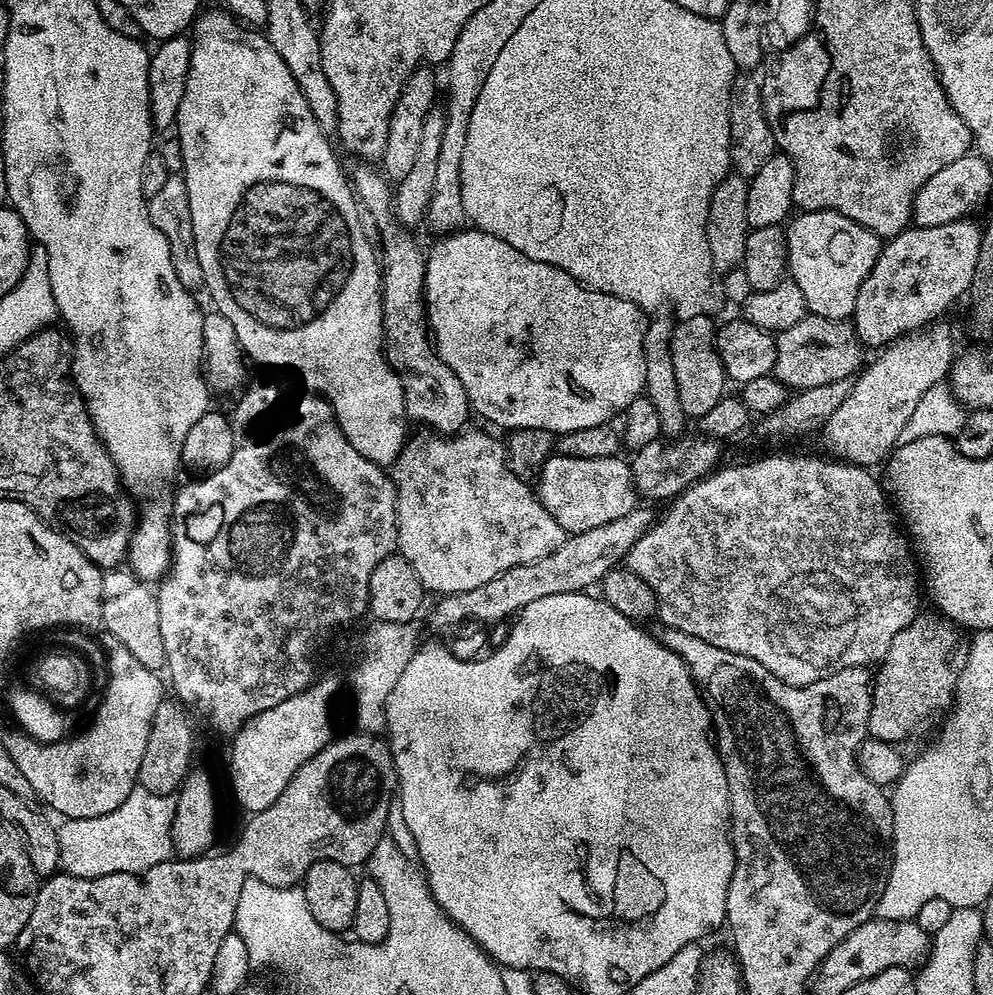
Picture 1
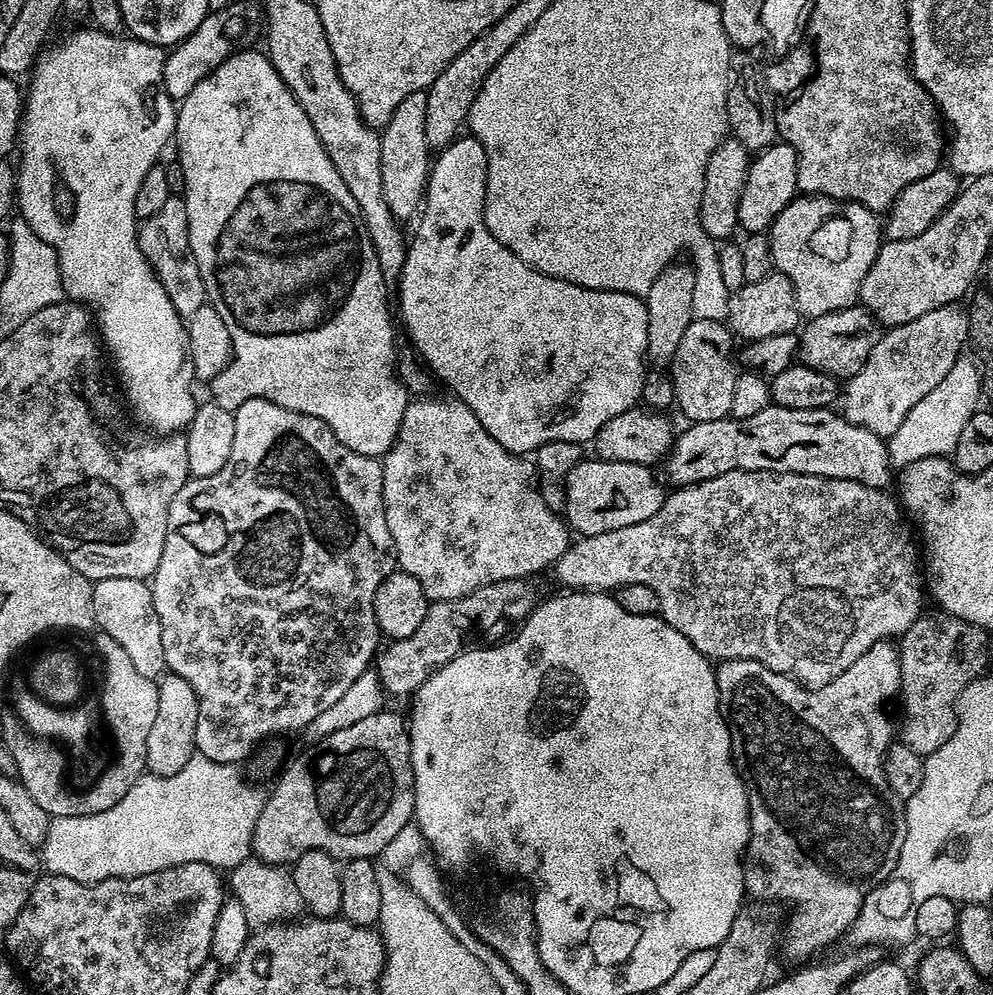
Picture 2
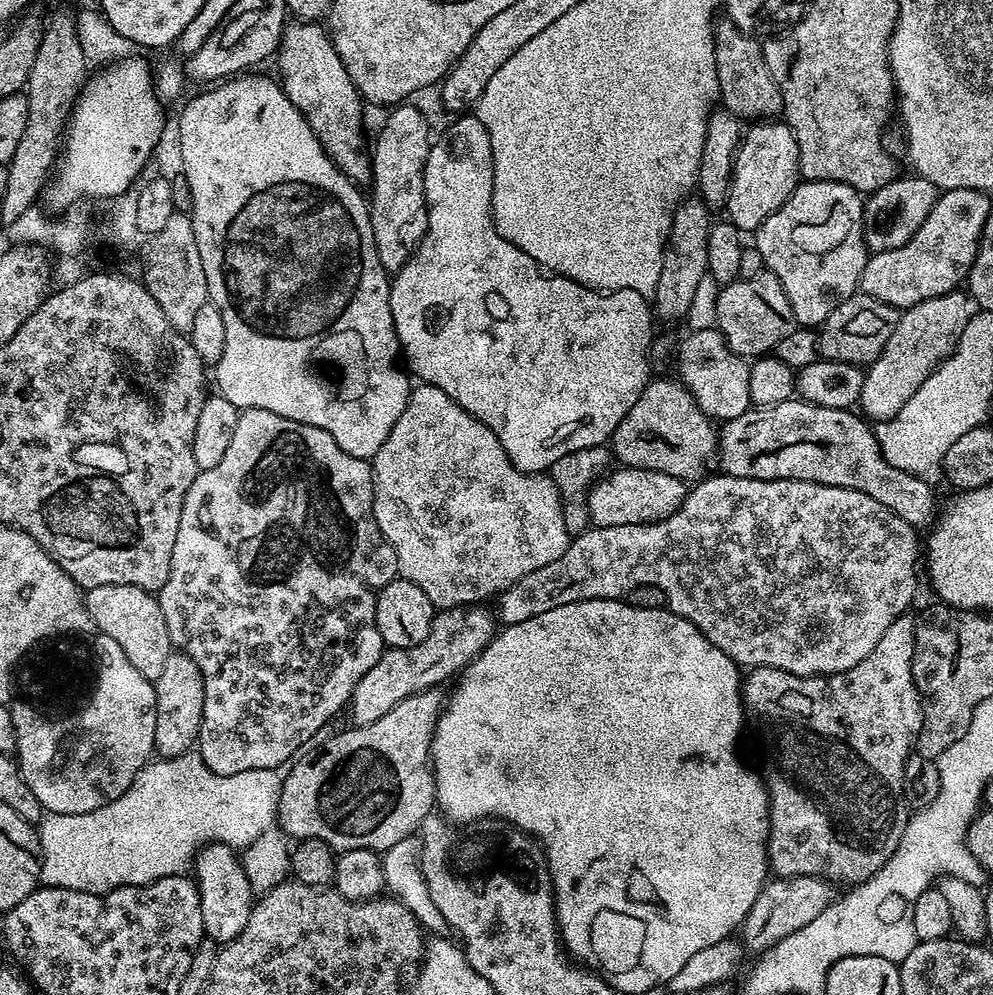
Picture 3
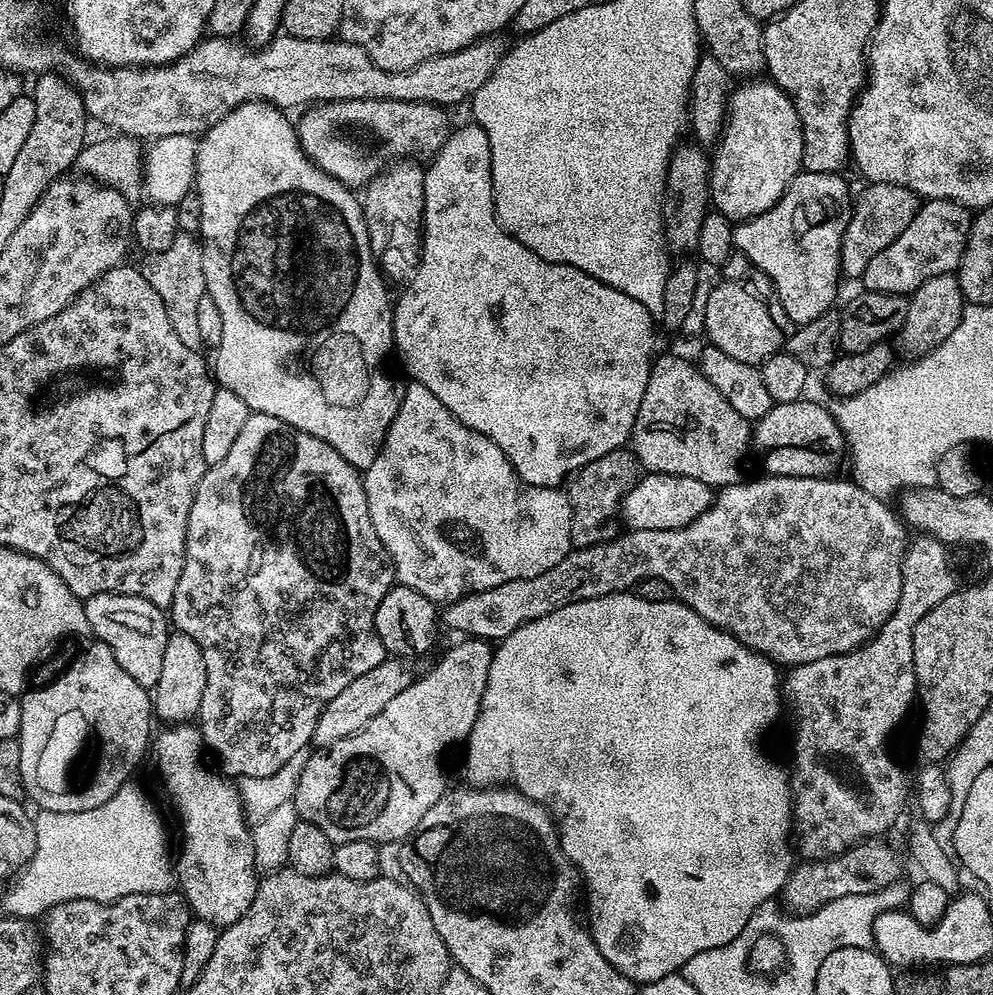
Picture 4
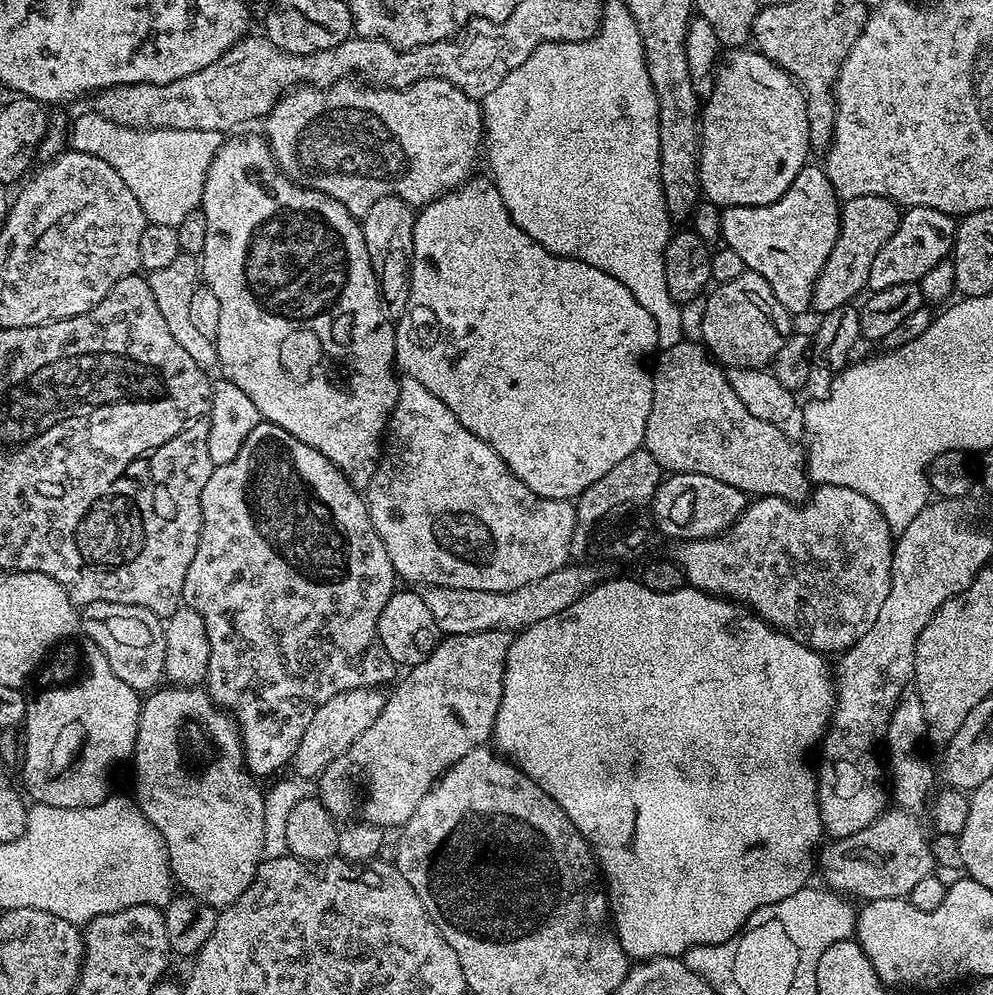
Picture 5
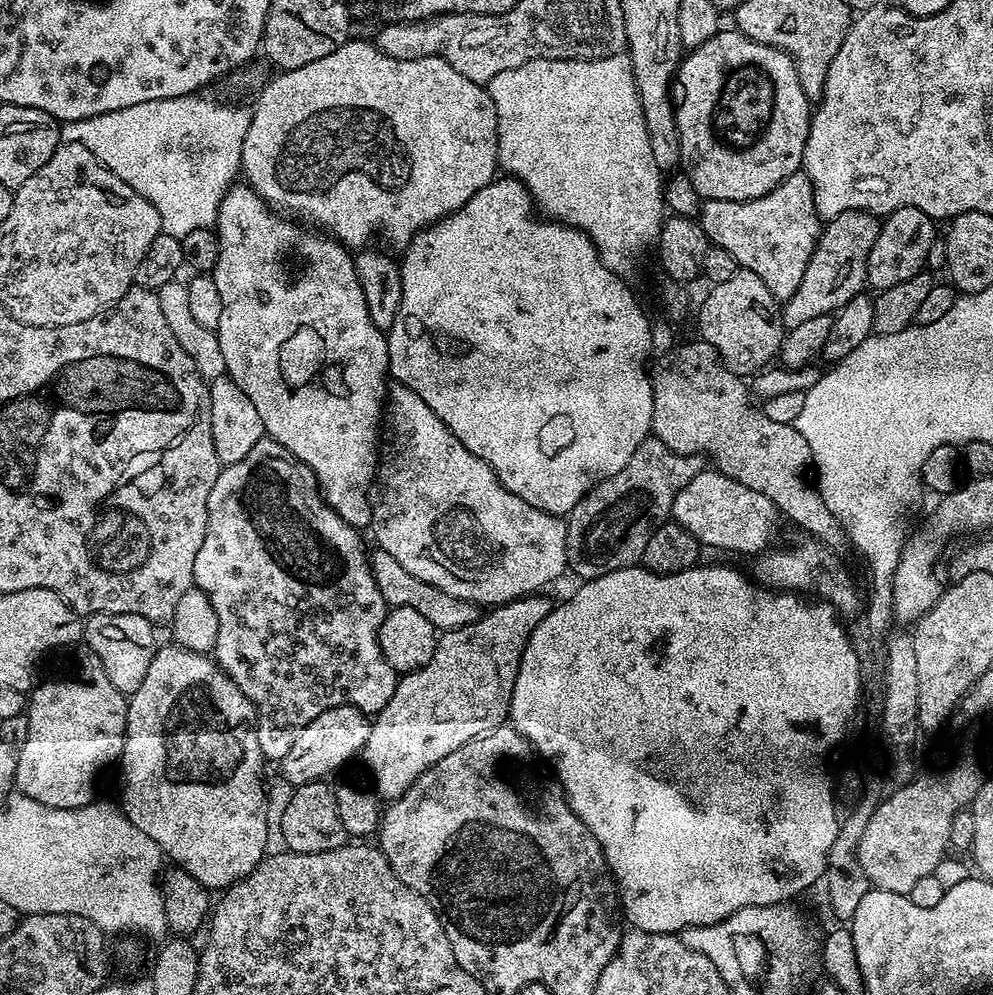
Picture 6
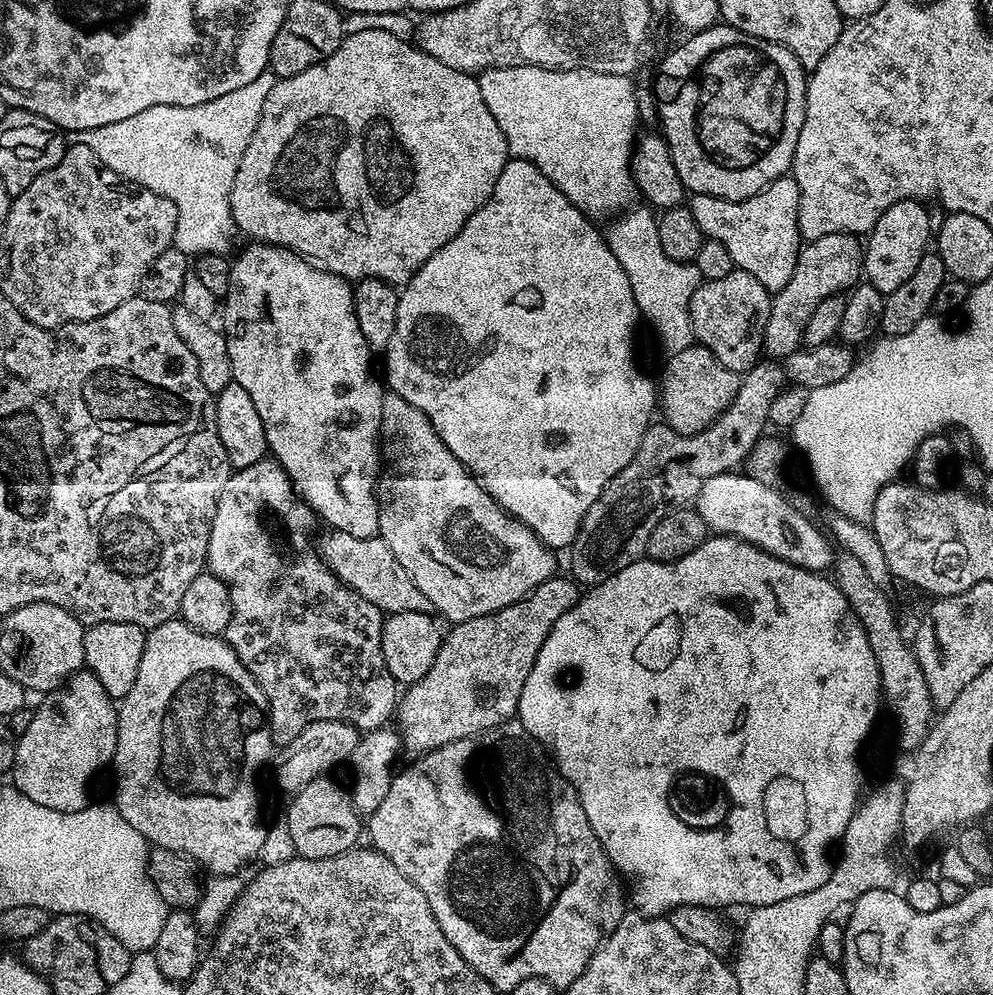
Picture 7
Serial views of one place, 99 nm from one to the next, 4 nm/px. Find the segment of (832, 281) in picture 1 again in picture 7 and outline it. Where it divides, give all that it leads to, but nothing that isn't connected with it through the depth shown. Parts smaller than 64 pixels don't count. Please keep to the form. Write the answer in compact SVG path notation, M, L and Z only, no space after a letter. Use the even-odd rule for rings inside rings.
M791 174L780 176L765 186L761 192L745 200L714 198L710 194L693 195L691 200L690 207L694 214L694 222L698 222L698 226L707 239L717 240L722 242L722 246L726 246L730 258L734 258L739 271L754 274L754 278L758 278L758 282L762 282L762 286L769 294L780 292L782 286L786 286L786 282L790 282L802 247L802 237L798 226L800 195L798 194L798 182Z

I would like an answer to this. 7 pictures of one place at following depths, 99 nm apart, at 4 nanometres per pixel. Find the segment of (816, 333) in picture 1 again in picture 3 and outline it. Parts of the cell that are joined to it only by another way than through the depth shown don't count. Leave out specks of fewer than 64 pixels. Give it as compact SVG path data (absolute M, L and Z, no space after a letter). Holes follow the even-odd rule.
M857 294L846 298L818 328L818 352L823 359L867 366L877 360L898 326L900 312L894 306L878 302L878 298Z

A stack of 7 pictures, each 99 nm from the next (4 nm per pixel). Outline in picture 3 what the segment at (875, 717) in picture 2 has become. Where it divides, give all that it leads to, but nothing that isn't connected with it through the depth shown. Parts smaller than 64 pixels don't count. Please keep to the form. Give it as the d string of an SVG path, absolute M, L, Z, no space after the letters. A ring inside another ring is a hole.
M905 614L878 638L878 646L858 662L858 666L850 666L850 670L835 672L829 676L795 676L786 670L777 668L754 668L743 677L742 699L747 715L756 723L756 732L764 743L764 772L762 779L768 790L768 867L776 876L821 876L822 879L835 882L837 885L855 886L868 880L898 850L898 842L904 833L909 813L906 811L904 791L900 775L904 763L913 755L916 739L920 737L920 727L924 721L924 707L914 682L912 663L914 662L914 642L916 641L917 621Z

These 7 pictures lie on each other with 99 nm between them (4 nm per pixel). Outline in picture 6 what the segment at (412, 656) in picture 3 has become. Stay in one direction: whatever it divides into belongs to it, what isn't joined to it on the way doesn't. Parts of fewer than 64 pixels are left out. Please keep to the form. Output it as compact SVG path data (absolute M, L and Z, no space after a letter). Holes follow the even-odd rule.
M353 704L334 706L318 714L318 718L307 724L298 738L294 738L294 746L290 746L290 751L278 761L279 775L292 784L294 789L315 780L324 780L331 772L338 771L347 760L352 760L355 756L357 759L363 753L371 729L369 717L359 712Z

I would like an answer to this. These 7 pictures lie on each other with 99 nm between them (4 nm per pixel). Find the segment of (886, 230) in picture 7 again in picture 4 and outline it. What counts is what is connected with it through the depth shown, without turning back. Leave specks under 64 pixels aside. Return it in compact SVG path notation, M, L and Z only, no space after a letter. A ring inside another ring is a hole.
M924 200L910 226L906 226L886 250L870 258L870 266L866 266L862 277L863 287L870 292L908 296L916 292L922 282L938 278L938 274L955 273L968 241L972 217L969 209L953 200Z

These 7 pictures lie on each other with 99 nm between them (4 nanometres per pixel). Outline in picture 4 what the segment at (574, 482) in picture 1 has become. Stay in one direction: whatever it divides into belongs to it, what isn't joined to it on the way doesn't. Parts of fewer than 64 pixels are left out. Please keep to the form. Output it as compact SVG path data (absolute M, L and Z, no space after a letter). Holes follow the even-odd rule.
M649 472L641 475L636 484L620 502L619 515L624 516L632 530L674 530L694 522L707 508L712 507L714 490L698 478L686 478L678 474Z

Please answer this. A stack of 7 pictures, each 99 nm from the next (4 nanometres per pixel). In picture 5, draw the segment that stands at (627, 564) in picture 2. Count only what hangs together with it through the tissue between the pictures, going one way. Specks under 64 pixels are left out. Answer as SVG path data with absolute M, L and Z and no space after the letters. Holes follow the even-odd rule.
M819 485L803 502L783 500L777 496L761 496L753 499L743 514L731 524L726 532L719 536L708 536L705 540L685 540L677 543L674 559L684 572L685 581L691 587L709 592L711 596L723 596L725 600L739 602L752 609L773 628L787 632L795 640L800 640L816 652L839 654L854 646L870 626L874 626L874 618L878 618L878 610L882 610L882 602L886 602L886 594L890 594L890 570L892 569L892 546L894 533L886 522L882 510L866 498L866 494L858 494L858 490L846 490L846 486ZM569 562L564 567L554 570L554 574L546 574L546 578L538 578L538 582L530 582L526 586L518 586L505 592L490 590L462 590L450 586L428 586L422 595L426 607L434 618L438 630L444 636L458 634L478 634L482 630L523 630L534 622L542 622L542 618L550 618L550 614L558 614L566 610L578 598L586 595L598 583L598 575L588 562Z

